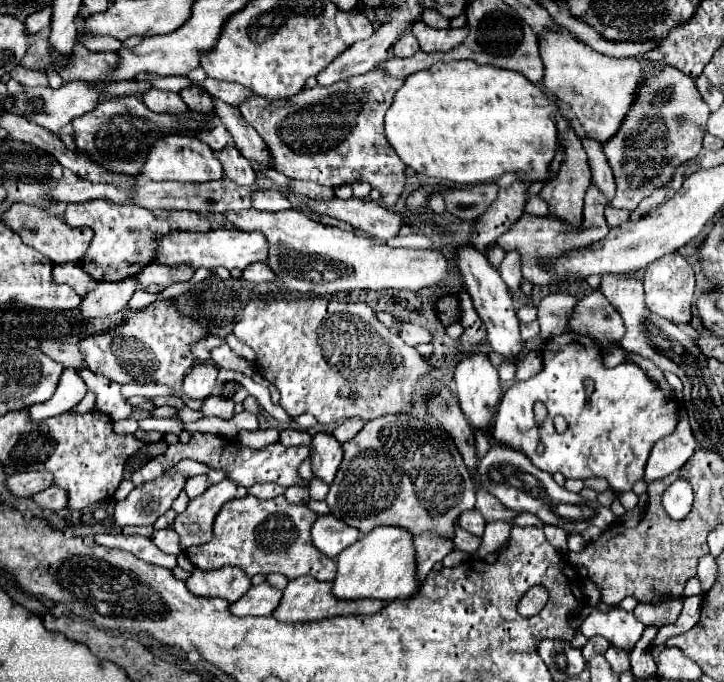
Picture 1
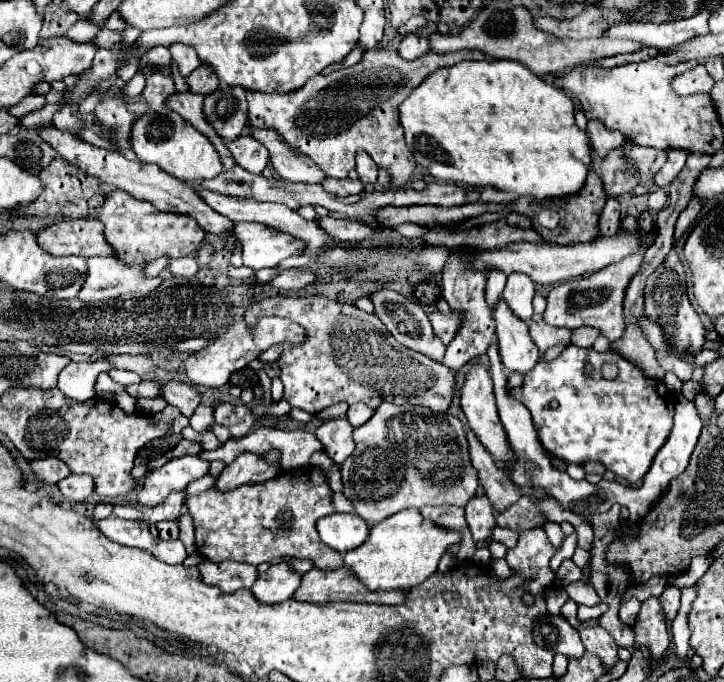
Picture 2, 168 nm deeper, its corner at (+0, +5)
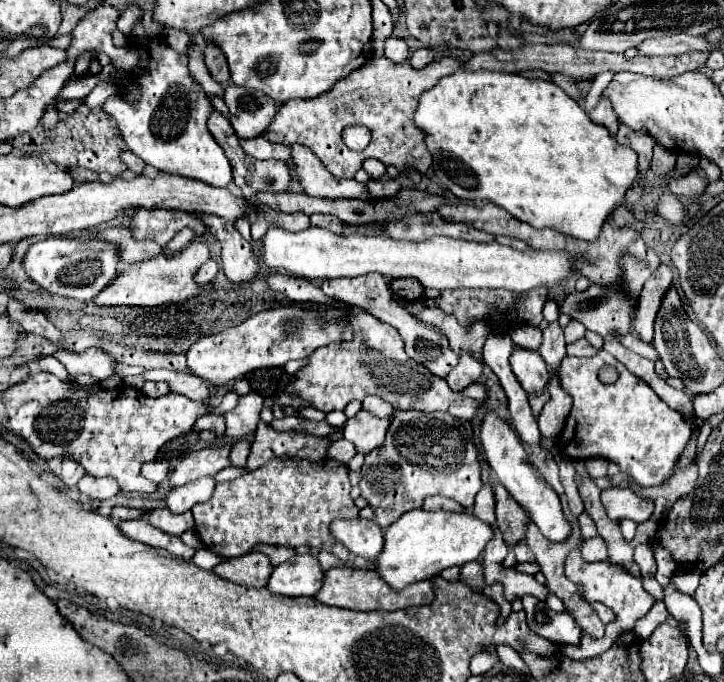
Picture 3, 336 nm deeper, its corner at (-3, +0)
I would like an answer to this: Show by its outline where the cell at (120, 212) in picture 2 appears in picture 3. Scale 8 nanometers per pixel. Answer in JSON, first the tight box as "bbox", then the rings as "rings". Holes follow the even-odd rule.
{"bbox":[130,209,206,247],"rings":[[[136,209],[132,215],[132,225],[130,233],[136,241],[154,241],[160,247],[164,247],[174,233],[180,229],[190,227],[196,237],[202,237],[206,233],[204,223],[192,215],[192,213],[182,213],[182,211],[170,211],[170,209]]]}

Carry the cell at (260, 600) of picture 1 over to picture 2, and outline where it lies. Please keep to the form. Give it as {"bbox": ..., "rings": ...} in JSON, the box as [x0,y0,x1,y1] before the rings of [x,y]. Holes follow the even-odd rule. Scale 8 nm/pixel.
{"bbox":[253,562,301,604],"rings":[[[279,562],[267,568],[267,572],[259,574],[257,582],[253,584],[253,594],[263,604],[277,604],[283,600],[289,600],[295,590],[299,588],[301,574],[297,574],[291,564]]]}

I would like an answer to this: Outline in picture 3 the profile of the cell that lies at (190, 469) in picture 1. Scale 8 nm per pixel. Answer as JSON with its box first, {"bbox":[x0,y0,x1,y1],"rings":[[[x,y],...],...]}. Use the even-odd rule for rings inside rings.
{"bbox":[326,439,354,463],"rings":[[[336,439],[328,445],[328,453],[326,453],[326,459],[336,459],[340,463],[348,463],[352,457],[354,457],[354,445],[346,443],[344,439]]]}

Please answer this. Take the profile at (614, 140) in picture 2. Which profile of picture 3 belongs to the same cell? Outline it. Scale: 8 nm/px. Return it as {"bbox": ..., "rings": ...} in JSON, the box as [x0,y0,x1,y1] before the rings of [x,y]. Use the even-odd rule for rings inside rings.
{"bbox":[588,97,620,137],"rings":[[[602,97],[602,99],[598,101],[598,105],[588,113],[588,117],[590,117],[594,123],[606,127],[612,137],[616,135],[620,123],[618,123],[618,119],[616,119],[616,115],[614,115],[614,111],[612,111],[612,107],[610,107],[610,101],[608,101],[606,97]]]}

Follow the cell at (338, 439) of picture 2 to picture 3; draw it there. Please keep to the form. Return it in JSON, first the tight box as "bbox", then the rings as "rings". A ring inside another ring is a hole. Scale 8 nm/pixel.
{"bbox":[342,411,390,453],"rings":[[[360,411],[356,417],[348,419],[342,427],[342,439],[354,443],[356,453],[370,453],[374,447],[382,445],[382,439],[386,437],[386,427],[390,423],[390,417],[386,419],[374,419],[370,413]]]}

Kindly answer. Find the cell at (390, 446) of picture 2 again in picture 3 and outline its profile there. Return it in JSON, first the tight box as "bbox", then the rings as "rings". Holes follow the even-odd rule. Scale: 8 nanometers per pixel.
{"bbox":[360,411,480,529],"rings":[[[396,411],[388,425],[386,439],[370,451],[360,469],[360,495],[374,509],[374,521],[384,529],[400,519],[406,511],[422,507],[430,495],[442,495],[472,507],[480,491],[478,451],[468,437],[462,421],[442,413]]]}

